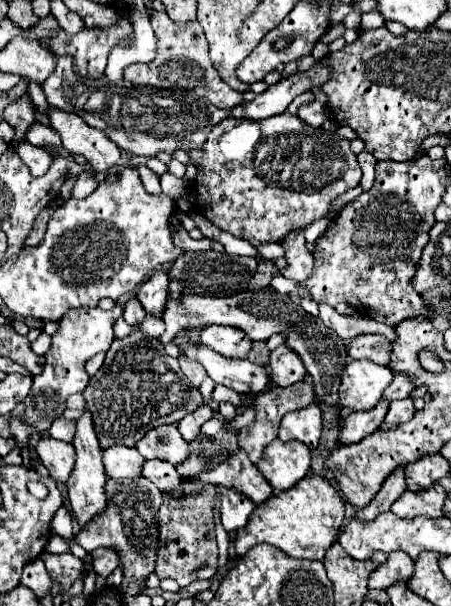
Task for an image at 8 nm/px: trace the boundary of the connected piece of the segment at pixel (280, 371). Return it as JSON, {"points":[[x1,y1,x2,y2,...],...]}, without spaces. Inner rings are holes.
{"points":[[281,344,277,350,271,352,269,368,273,374,273,382,277,386,289,386,307,376,307,370,305,370,301,358,297,358,291,348,287,350,285,344]]}

